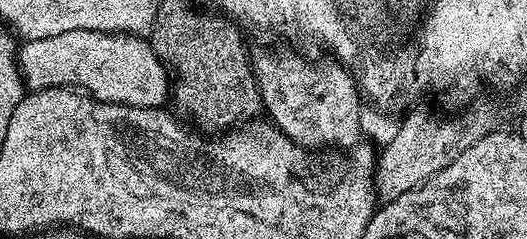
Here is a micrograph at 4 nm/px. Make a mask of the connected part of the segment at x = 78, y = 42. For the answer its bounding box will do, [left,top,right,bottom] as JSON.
[19,31,171,109]

